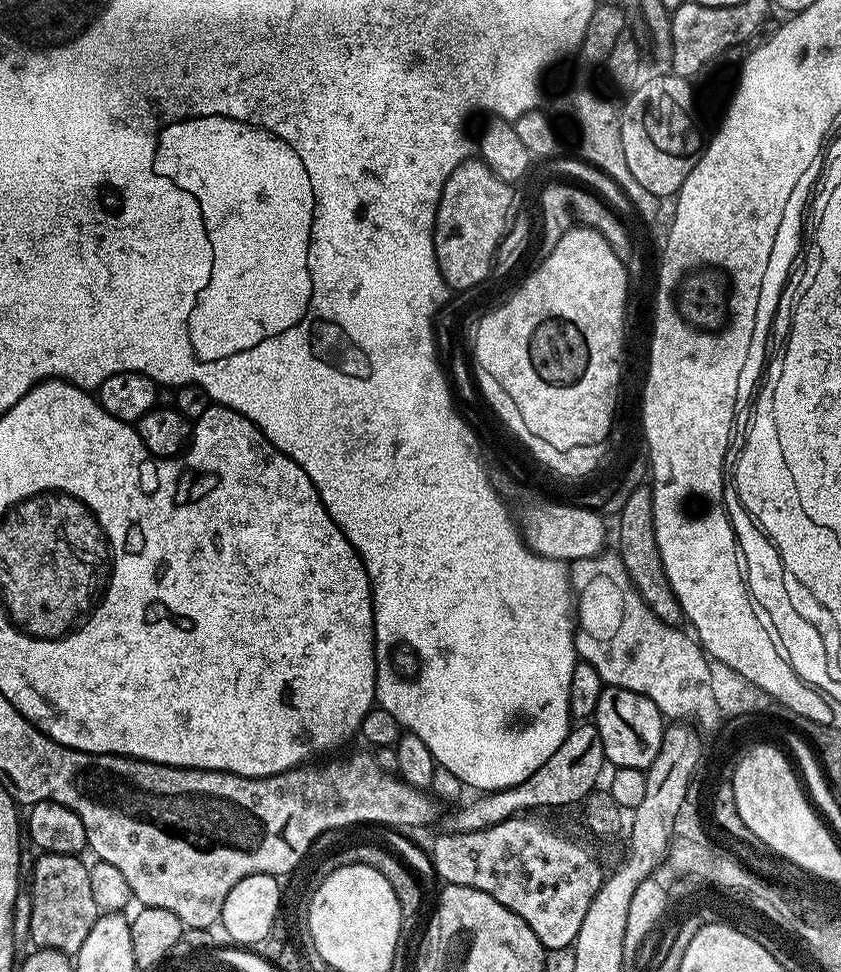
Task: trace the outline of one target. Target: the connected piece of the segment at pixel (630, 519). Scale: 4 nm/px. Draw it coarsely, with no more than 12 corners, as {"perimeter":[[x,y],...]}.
{"perimeter":[[634,490],[618,515],[618,555],[642,602],[684,624],[654,538],[652,490]]}

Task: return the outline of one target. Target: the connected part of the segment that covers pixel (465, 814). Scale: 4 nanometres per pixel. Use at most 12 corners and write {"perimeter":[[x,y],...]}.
{"perimeter":[[595,723],[566,738],[526,782],[476,794],[443,831],[486,830],[535,808],[579,805],[606,768]]}

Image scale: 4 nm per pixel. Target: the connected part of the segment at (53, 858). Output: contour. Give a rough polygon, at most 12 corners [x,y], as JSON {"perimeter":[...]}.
{"perimeter":[[37,855],[28,940],[75,954],[100,908],[79,855]]}

